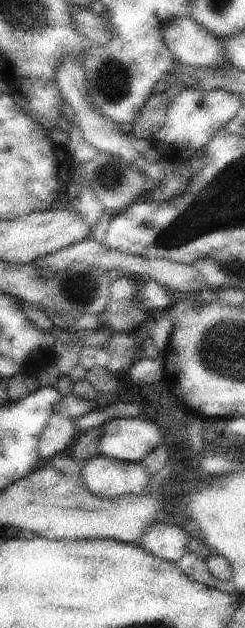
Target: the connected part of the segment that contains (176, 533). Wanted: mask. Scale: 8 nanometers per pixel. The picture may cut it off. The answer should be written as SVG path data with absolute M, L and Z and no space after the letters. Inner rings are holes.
M157 519L149 530L139 538L138 543L159 558L178 563L190 550L189 534L181 524L160 522Z

